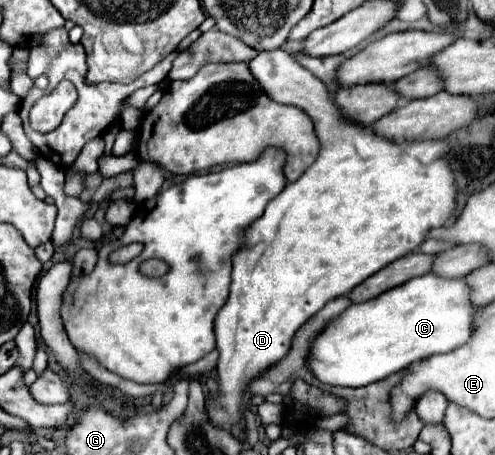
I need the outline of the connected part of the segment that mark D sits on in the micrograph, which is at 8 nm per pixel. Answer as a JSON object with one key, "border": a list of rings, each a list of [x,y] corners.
{"border":[[[278,48],[278,50],[270,50],[270,52],[260,52],[252,62],[250,62],[250,70],[254,74],[254,78],[262,84],[262,88],[266,90],[266,94],[270,94],[270,98],[274,98],[276,102],[280,104],[292,104],[292,106],[298,106],[302,110],[306,110],[306,114],[314,120],[314,126],[316,126],[316,134],[320,138],[320,132],[322,132],[322,140],[320,140],[320,154],[318,154],[318,160],[292,184],[286,184],[286,188],[268,202],[266,206],[266,212],[262,214],[262,218],[258,218],[248,230],[246,230],[246,248],[240,248],[238,254],[234,254],[234,270],[232,270],[232,284],[230,284],[230,296],[226,300],[226,304],[222,306],[222,310],[218,312],[216,316],[216,342],[218,342],[218,352],[220,352],[220,358],[218,358],[218,366],[220,366],[220,374],[218,374],[218,394],[212,396],[210,394],[210,400],[206,404],[206,416],[210,420],[210,424],[214,426],[234,426],[240,422],[242,418],[242,398],[248,390],[248,384],[258,378],[258,374],[264,374],[270,366],[274,366],[274,362],[280,362],[288,352],[290,352],[290,346],[292,346],[292,338],[294,334],[298,332],[298,328],[308,320],[312,318],[318,310],[324,308],[326,302],[338,298],[338,296],[344,296],[348,294],[350,290],[354,290],[354,286],[358,286],[360,282],[364,282],[368,276],[376,274],[378,270],[382,270],[384,266],[388,266],[390,262],[414,252],[426,238],[426,234],[432,230],[432,228],[440,228],[446,224],[446,220],[452,216],[452,212],[456,210],[456,194],[458,194],[458,186],[454,182],[454,172],[450,168],[450,162],[448,162],[448,152],[450,152],[450,144],[446,140],[422,140],[422,142],[394,142],[390,138],[384,138],[380,134],[376,134],[374,130],[370,130],[368,126],[362,126],[362,124],[356,124],[352,120],[348,120],[348,116],[344,116],[344,112],[336,106],[336,102],[330,98],[330,92],[326,88],[326,84],[316,78],[314,74],[310,74],[310,70],[306,70],[304,66],[300,66],[296,62],[296,58],[292,54],[288,54],[286,50]]]}

